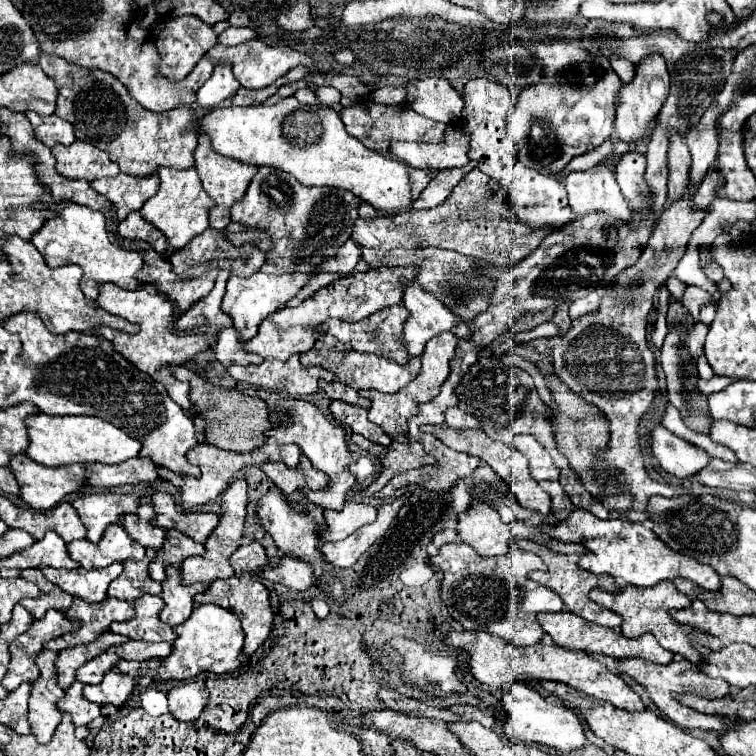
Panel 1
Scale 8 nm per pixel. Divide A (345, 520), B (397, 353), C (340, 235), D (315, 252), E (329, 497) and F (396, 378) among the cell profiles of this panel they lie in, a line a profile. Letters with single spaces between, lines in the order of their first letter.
A
B
C D
E
F

